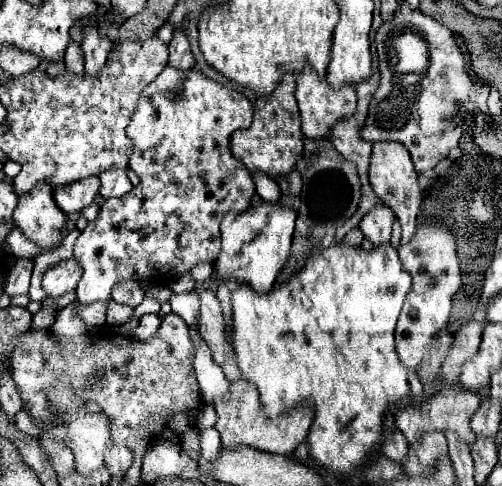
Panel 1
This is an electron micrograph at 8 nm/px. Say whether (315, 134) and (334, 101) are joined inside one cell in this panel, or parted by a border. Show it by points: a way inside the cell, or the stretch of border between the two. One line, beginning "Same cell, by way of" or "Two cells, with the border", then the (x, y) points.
Same cell, by way of (334, 116)

